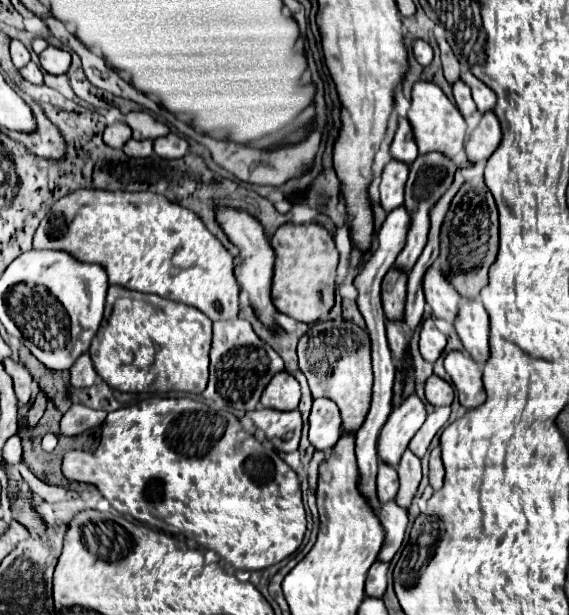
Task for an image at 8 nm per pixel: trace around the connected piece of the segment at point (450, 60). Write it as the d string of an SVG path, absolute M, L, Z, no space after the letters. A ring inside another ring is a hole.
M436 34L436 40L438 40L438 46L440 46L440 52L442 52L442 66L444 66L444 76L448 80L448 84L452 86L458 78L460 78L460 62L458 58L454 56L452 48L448 46L446 38L444 36L438 36Z

